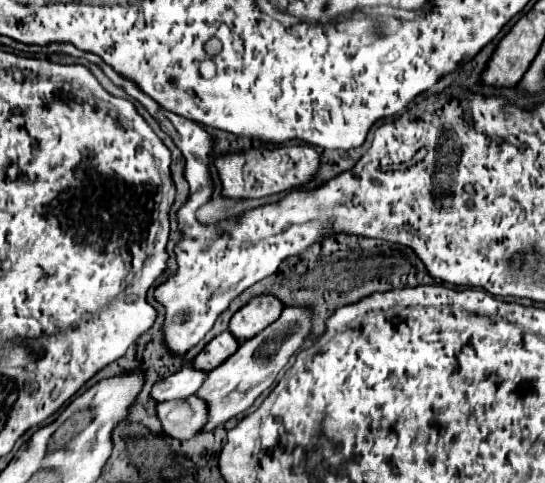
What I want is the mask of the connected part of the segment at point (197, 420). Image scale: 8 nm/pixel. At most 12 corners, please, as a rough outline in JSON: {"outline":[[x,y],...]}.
{"outline":[[196,396],[162,402],[156,416],[176,440],[196,436],[206,404]]}

